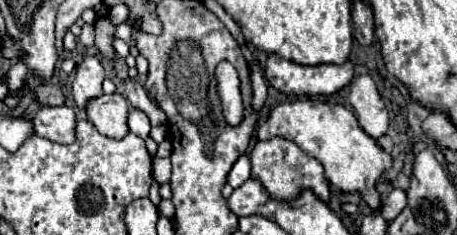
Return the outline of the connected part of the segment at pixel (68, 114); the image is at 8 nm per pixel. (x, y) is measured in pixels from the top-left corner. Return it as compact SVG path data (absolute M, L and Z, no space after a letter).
M41 106L33 116L33 134L59 144L75 140L75 112L67 106Z

